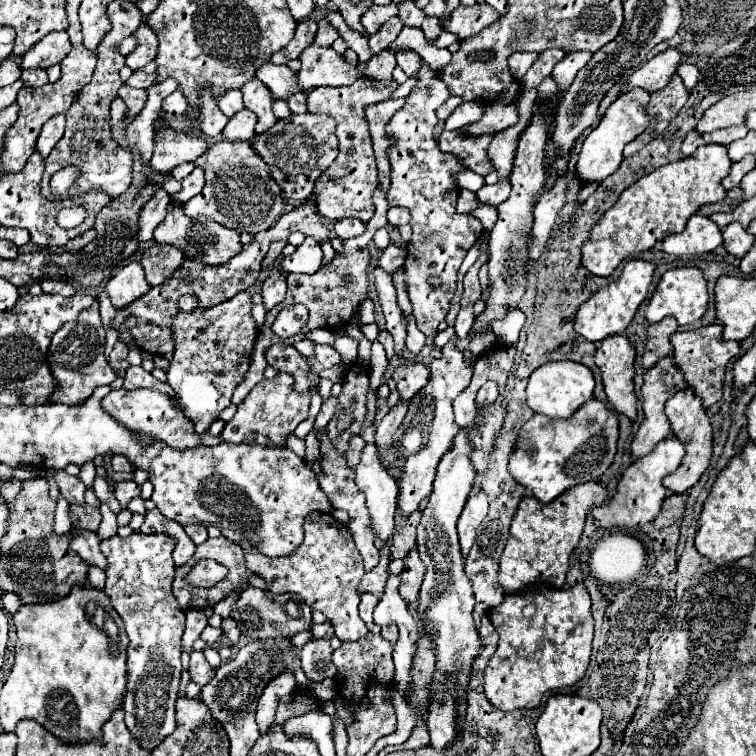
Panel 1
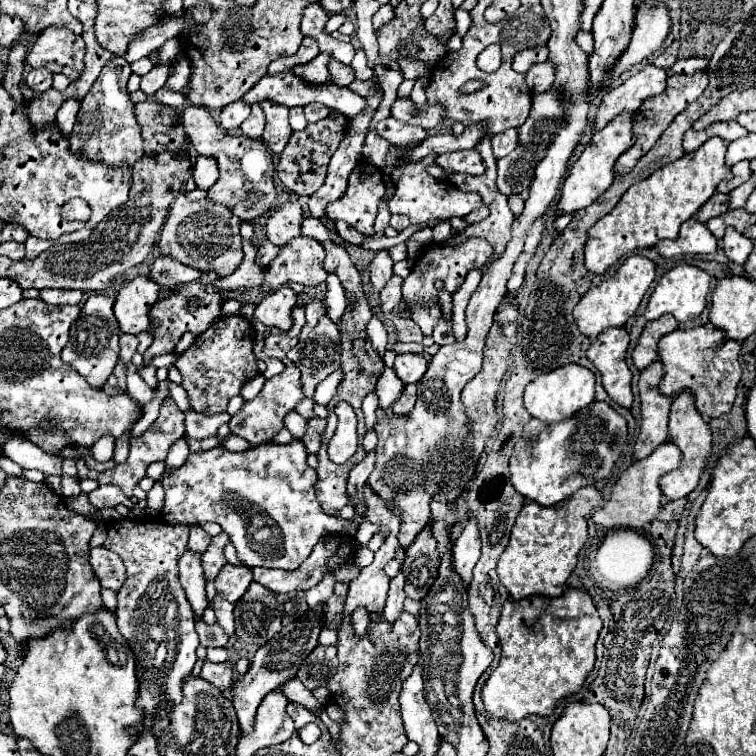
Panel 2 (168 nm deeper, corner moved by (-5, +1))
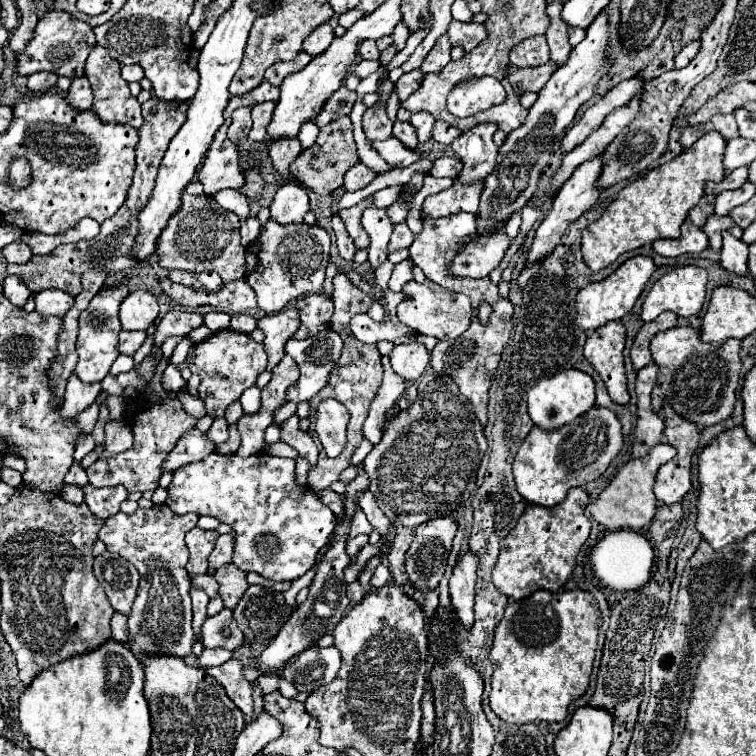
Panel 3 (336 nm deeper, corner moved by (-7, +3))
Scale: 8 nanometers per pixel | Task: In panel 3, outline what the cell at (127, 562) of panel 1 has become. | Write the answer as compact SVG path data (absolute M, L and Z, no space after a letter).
M166 504L152 508L138 508L134 514L118 512L110 516L102 528L98 538L106 544L108 550L120 554L128 562L132 562L142 580L150 582L156 578L156 586L140 586L138 596L128 616L130 630L130 650L134 654L168 654L168 656L188 656L192 654L192 608L190 608L190 576L186 572L188 548L184 536L198 522L196 514L174 514Z

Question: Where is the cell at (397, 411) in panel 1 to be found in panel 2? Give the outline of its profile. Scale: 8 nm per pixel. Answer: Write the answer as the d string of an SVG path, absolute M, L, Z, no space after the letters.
M406 384L402 396L394 402L392 412L396 416L408 416L408 412L412 412L414 408L414 402L416 402L416 384Z

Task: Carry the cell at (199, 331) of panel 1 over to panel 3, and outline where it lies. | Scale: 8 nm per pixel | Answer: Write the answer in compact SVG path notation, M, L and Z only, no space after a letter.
M222 330L204 342L198 342L188 352L188 362L198 368L200 386L198 394L212 418L224 416L226 408L242 396L242 392L256 384L260 372L266 370L264 344L252 340L248 334L238 334L234 330Z

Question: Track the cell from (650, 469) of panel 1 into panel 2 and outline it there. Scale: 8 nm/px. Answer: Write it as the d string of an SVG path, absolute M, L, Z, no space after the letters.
M674 442L660 444L648 458L638 460L628 470L624 470L624 474L614 484L610 500L592 514L592 520L606 530L610 530L610 528L642 530L648 522L652 522L658 516L658 512L662 508L662 490L660 490L658 480L664 474L678 468L680 460L682 460L682 450Z

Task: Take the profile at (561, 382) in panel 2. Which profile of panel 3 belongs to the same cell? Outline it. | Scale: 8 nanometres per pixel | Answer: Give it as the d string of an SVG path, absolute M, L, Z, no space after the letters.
M566 370L560 374L554 374L550 378L542 378L536 386L530 388L528 392L528 414L534 426L542 430L556 430L578 416L586 414L594 406L594 380L580 372L580 370Z

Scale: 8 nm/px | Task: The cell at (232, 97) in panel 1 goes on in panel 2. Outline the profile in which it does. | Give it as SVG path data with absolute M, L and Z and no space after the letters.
M242 100L240 102L232 102L222 110L220 124L222 124L224 130L234 130L248 118L248 114L250 114L250 106L246 102L242 102Z

